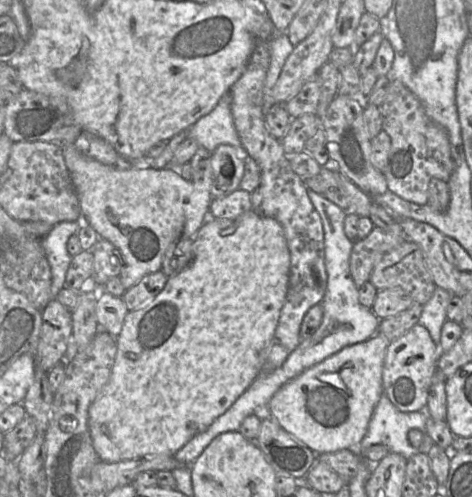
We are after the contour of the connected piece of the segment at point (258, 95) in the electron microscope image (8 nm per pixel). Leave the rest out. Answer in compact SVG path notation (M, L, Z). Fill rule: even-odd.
M259 41L242 76L231 86L231 112L242 147L255 160L261 171L259 186L251 193L252 210L280 223L290 252L290 272L286 299L273 339L265 352L259 374L269 374L279 368L297 348L300 328L310 308L321 304L327 286L324 230L321 217L314 208L303 179L292 169L281 140L268 131L263 113L264 85L269 67L270 41Z

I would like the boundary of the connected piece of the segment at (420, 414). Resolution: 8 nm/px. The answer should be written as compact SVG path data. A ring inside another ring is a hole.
M383 393L375 406L365 436L357 447L347 450L351 450L355 454L362 455L362 452L370 446L380 444L385 446L388 449L389 453L400 454L406 459L409 459L413 455L419 453L427 454L432 446L435 444L434 441L427 434L426 424L428 419L429 416L426 411L400 411L392 404L388 396ZM411 429L418 429L424 434L423 442L418 448L413 447L408 441L408 432Z

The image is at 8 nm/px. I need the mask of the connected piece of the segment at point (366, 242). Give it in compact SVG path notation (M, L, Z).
M395 220L388 228L374 226L366 237L354 241L349 266L355 285L360 288L369 281L374 266L383 256L406 240L405 232Z

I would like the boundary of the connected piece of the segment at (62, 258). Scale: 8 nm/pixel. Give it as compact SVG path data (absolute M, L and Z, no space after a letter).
M82 218L77 221L57 223L52 226L49 233L42 239L42 246L52 274L51 299L56 298L58 292L65 288L66 273L72 259L67 250L67 242L72 234L78 232L82 223Z

